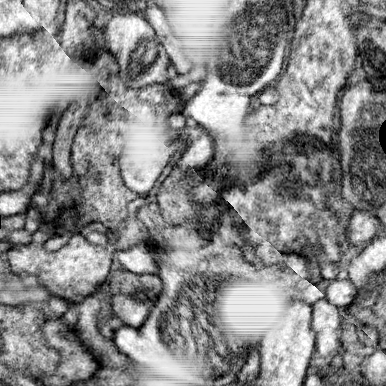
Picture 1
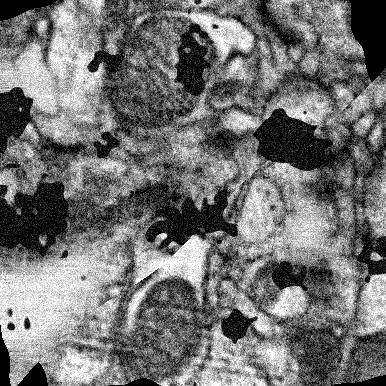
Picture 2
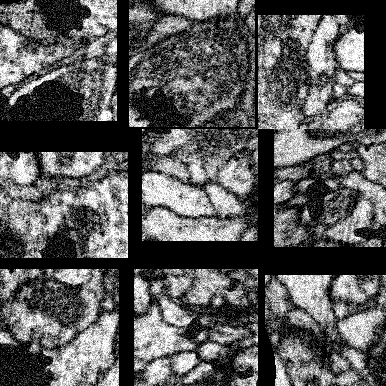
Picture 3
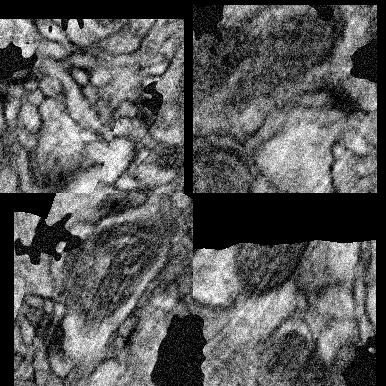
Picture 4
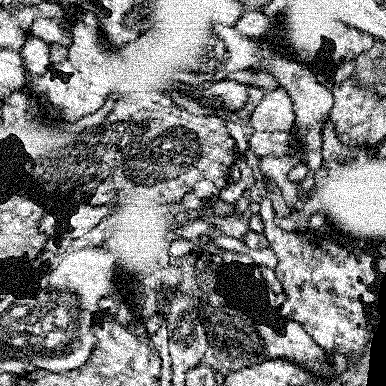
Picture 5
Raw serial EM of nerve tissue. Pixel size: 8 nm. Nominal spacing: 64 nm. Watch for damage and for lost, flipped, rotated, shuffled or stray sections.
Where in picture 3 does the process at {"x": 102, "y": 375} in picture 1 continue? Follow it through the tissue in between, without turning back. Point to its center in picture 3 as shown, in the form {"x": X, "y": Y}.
{"x": 278, "y": 301}

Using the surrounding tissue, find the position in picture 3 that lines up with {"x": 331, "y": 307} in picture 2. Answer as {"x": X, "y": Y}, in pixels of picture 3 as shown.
{"x": 86, "y": 307}

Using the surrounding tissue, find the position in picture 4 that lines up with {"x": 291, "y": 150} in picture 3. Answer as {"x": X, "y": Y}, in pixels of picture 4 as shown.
{"x": 76, "y": 358}

